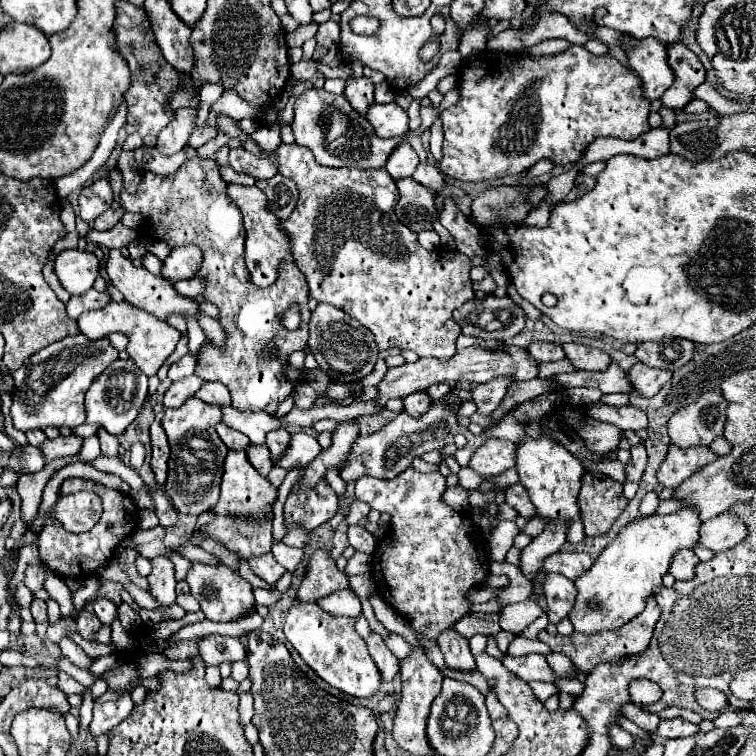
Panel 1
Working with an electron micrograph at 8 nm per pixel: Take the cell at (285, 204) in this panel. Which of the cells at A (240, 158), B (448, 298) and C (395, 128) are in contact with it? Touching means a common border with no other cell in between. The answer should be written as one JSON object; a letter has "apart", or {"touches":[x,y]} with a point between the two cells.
{"A":{"touches":[268,178]},"B":{"touches":[297,190]},"C":"apart"}

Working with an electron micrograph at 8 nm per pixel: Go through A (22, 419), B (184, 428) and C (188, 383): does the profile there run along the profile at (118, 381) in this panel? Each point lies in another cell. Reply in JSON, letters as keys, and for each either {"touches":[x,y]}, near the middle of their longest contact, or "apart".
{"A":{"touches":[89,387]},"B":"apart","C":"apart"}

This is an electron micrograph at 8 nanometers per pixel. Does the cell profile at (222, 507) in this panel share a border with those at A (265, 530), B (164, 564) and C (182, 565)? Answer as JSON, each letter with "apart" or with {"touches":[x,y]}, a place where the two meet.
{"A":{"touches":[243,518]},"B":"apart","C":"apart"}

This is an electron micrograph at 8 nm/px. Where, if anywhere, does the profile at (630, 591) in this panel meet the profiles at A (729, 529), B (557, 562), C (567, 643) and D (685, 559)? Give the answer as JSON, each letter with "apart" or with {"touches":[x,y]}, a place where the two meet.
{"A":{"touches":[698,533]},"B":{"touches":[585,571]},"C":{"touches":[620,626]},"D":{"touches":[678,552]}}

